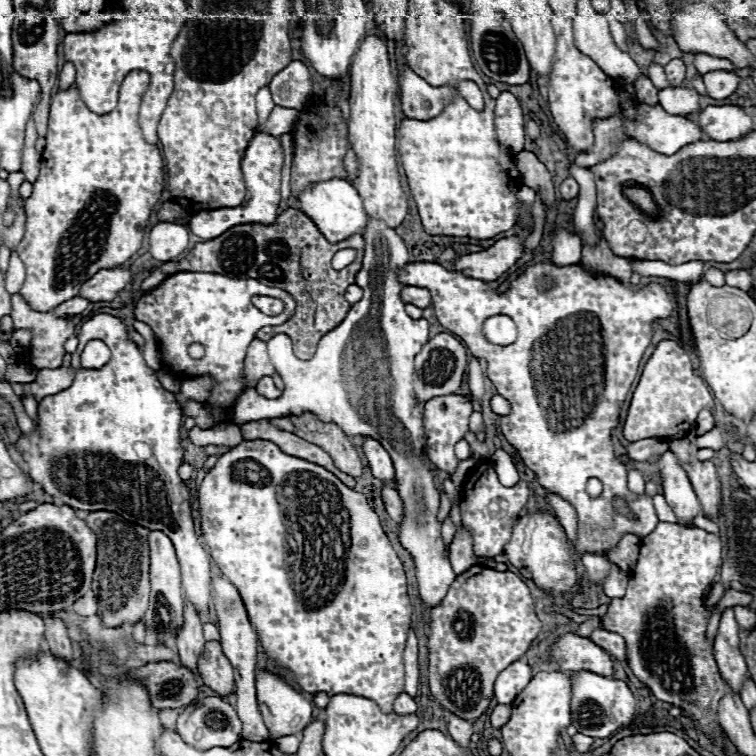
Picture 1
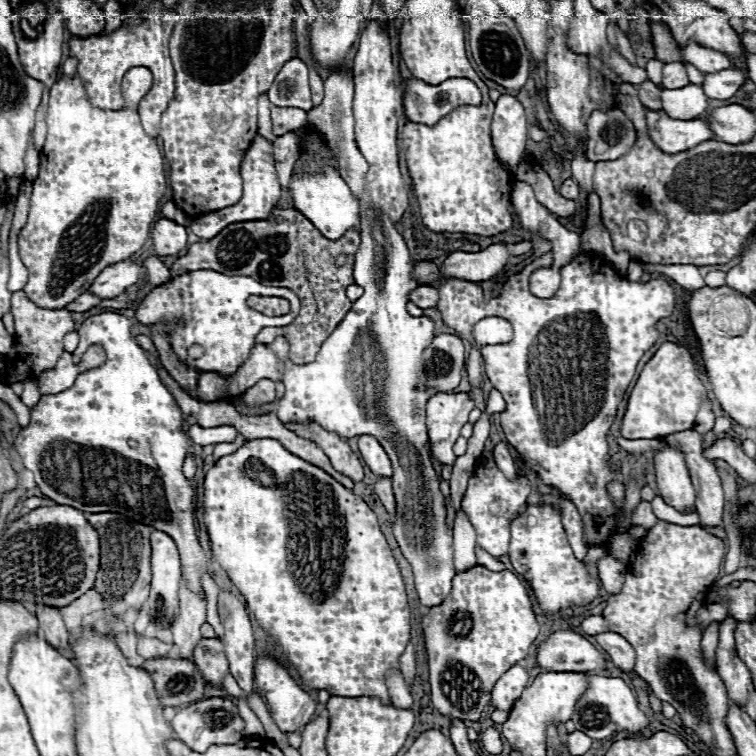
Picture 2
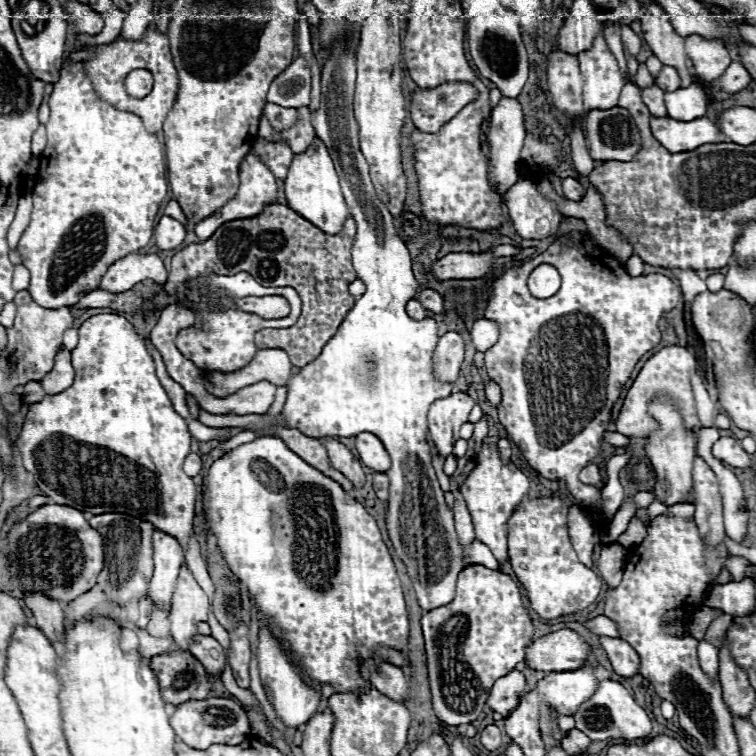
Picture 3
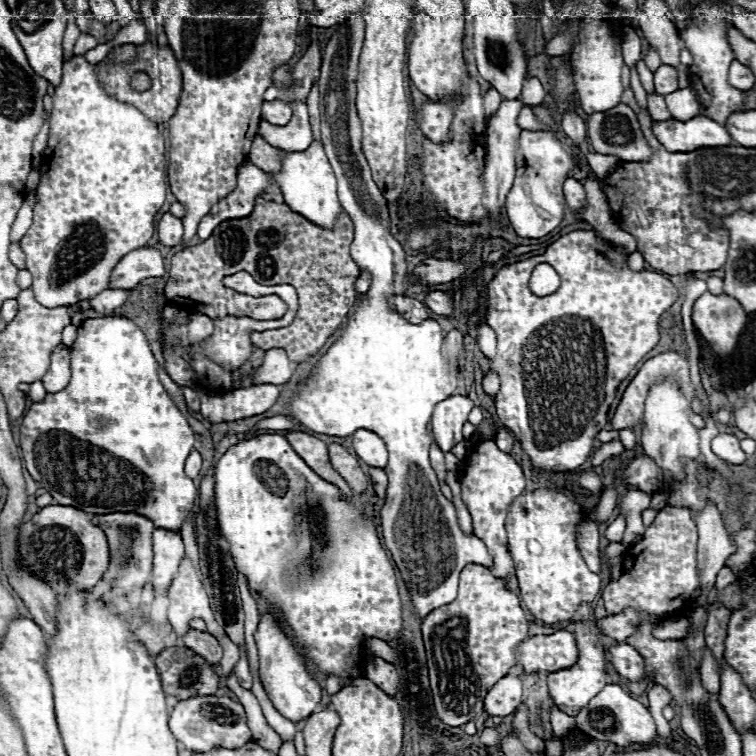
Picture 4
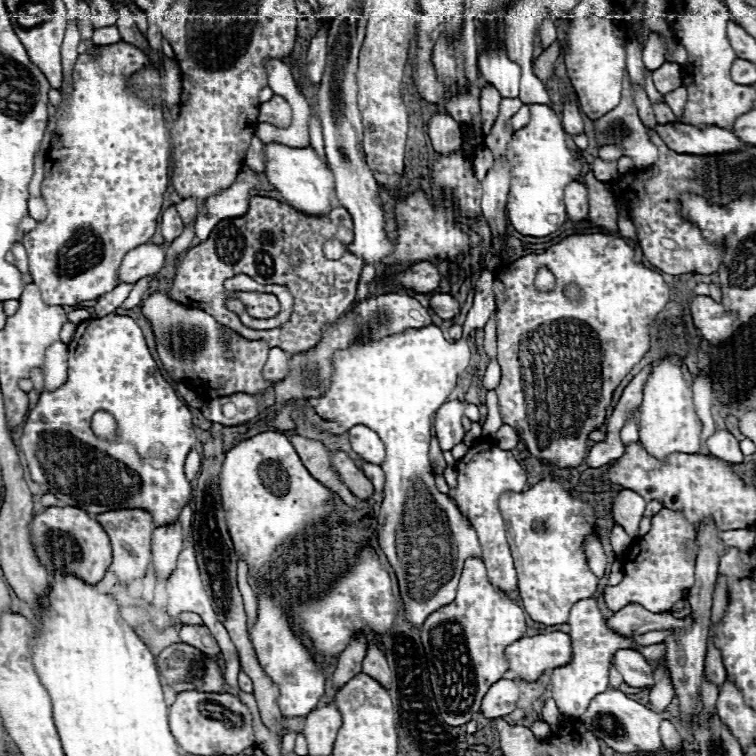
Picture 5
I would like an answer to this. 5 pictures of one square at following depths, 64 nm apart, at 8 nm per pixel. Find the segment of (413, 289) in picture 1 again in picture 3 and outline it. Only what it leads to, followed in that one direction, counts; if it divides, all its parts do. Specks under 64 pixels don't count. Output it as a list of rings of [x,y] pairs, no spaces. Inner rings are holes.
[[[422,290],[416,300],[420,300],[420,304],[422,304],[426,310],[432,310],[432,312],[436,312],[436,314],[444,312],[442,296],[440,296],[436,290]]]

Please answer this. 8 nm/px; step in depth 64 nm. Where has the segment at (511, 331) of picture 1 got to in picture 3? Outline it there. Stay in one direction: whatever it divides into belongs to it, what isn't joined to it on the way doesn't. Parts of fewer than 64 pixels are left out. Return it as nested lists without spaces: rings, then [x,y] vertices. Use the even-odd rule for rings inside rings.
[[[486,318],[476,320],[474,326],[472,326],[472,330],[470,330],[470,334],[472,334],[472,342],[474,342],[476,352],[484,352],[484,350],[488,350],[490,346],[496,344],[499,338],[496,322],[486,320]]]

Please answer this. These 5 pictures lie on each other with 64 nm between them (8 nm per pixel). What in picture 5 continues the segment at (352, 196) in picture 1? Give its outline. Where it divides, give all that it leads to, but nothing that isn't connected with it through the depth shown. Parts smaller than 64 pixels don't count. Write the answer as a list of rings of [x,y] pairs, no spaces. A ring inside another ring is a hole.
[[[266,144],[266,178],[270,184],[274,184],[276,190],[282,192],[284,200],[308,214],[308,216],[326,216],[332,208],[339,207],[340,202],[337,199],[334,188],[334,174],[330,168],[324,164],[324,160],[316,154],[314,148],[288,148],[282,144]]]

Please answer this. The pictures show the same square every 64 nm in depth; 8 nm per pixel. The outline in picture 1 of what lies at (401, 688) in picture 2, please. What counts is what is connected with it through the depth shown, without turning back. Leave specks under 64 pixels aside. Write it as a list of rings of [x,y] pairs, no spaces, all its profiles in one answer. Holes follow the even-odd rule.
[[[402,692],[402,694],[398,694],[398,698],[396,698],[396,702],[394,702],[394,712],[396,712],[398,716],[414,714],[414,712],[416,712],[416,702],[414,702],[406,692]]]

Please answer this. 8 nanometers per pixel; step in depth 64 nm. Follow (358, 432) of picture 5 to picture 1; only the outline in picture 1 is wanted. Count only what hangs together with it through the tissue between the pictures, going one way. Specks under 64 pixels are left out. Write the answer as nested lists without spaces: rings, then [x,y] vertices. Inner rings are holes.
[[[366,438],[362,448],[364,448],[364,454],[366,454],[368,462],[370,462],[374,478],[384,480],[388,484],[394,484],[394,478],[396,478],[394,466],[392,466],[392,460],[390,460],[388,452],[382,448],[382,444],[372,440],[372,438]]]

